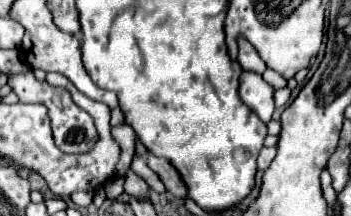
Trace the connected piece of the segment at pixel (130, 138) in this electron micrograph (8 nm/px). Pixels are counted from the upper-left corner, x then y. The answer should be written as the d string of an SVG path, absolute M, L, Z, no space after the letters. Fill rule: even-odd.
M127 125L113 127L113 137L121 145L121 159L117 163L117 175L121 177L129 169L133 153L135 153L135 131L131 127L127 127Z

